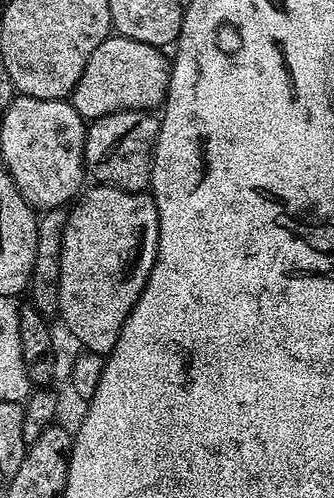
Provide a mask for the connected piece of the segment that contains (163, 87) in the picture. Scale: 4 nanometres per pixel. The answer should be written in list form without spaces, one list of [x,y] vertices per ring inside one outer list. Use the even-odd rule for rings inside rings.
[[[110,34],[91,54],[77,87],[73,90],[73,109],[87,122],[116,112],[148,112],[164,105],[169,92],[170,61],[166,53],[143,42]]]

